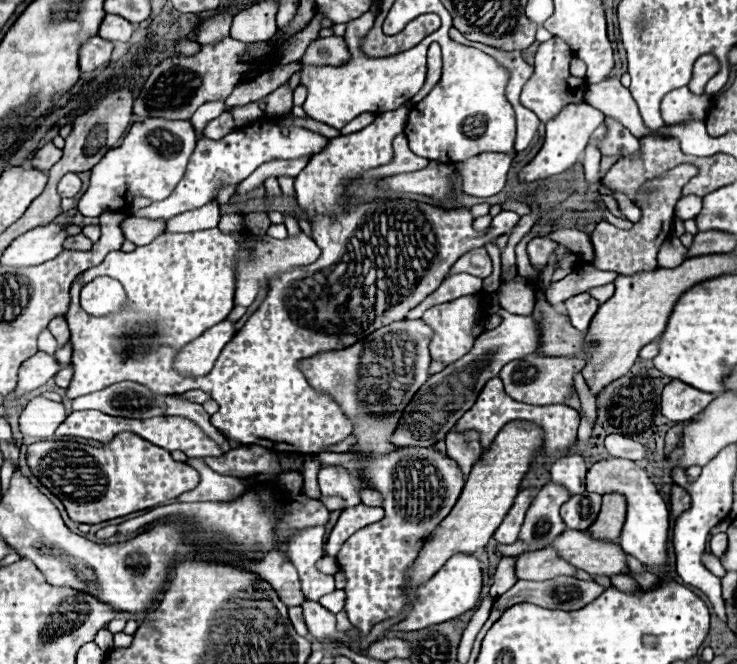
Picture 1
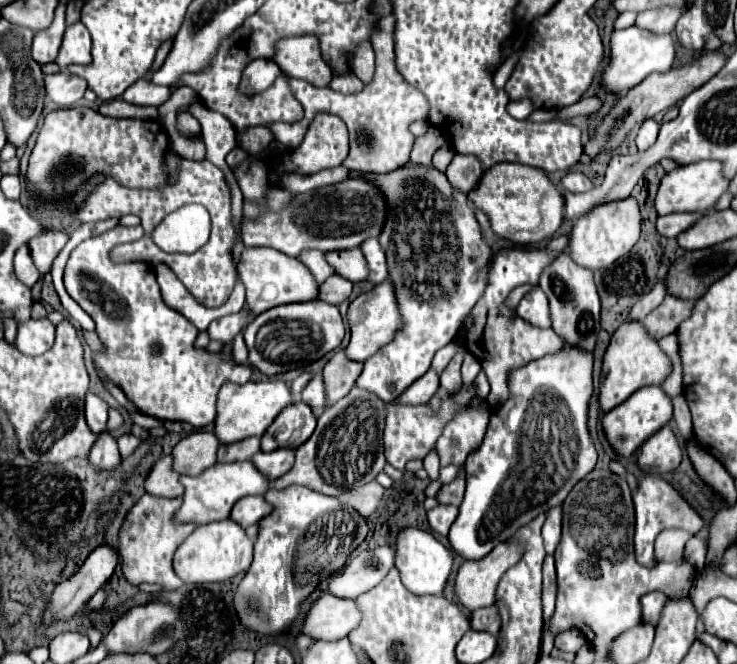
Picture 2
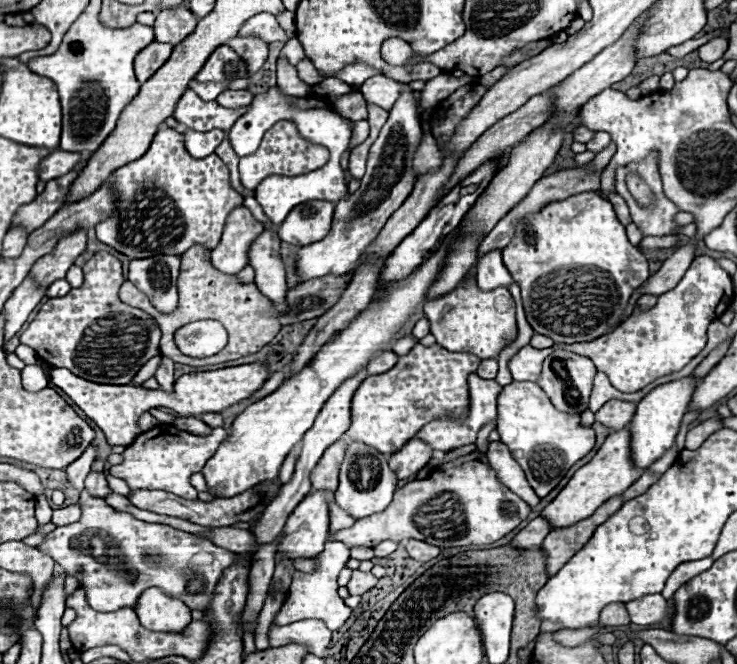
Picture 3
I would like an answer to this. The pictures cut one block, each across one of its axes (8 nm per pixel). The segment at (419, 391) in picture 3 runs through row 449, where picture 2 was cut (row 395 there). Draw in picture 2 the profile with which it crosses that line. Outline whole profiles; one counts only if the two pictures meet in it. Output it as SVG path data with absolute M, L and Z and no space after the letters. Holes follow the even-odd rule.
M402 166L390 174L368 174L368 178L380 186L386 194L386 200L390 200L390 214L378 240L390 262L390 278L398 290L398 304L402 306L406 328L398 332L394 342L382 346L364 362L364 370L358 376L356 386L372 392L384 404L390 404L396 402L416 378L426 374L436 350L452 342L458 334L462 318L478 302L486 286L486 278L482 278L482 258L486 258L486 250L490 250L490 246L482 240L482 232L478 230L478 222L474 222L474 210L470 210L468 198L464 194L454 194L442 172L434 168L422 170L414 166Z

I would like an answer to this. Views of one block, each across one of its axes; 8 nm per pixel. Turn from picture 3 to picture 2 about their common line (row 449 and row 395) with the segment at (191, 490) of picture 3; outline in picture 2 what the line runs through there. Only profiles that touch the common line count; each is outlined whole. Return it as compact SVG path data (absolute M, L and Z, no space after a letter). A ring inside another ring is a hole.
M116 226L110 232L104 232L100 236L92 236L84 242L80 242L66 264L64 270L64 284L66 292L86 310L92 320L96 322L96 334L100 336L102 344L106 346L106 354L94 354L94 362L104 370L104 374L116 382L124 394L136 404L136 408L148 416L160 418L160 420L182 420L192 424L194 428L204 428L216 418L216 396L224 382L244 384L250 380L252 366L238 366L234 360L222 362L218 354L208 354L206 350L196 350L196 326L188 322L182 314L168 308L162 302L154 268L146 262L132 261L116 264L110 258L110 252L114 246L134 242L142 238L144 230L142 226ZM160 344L160 354L152 354L152 346Z

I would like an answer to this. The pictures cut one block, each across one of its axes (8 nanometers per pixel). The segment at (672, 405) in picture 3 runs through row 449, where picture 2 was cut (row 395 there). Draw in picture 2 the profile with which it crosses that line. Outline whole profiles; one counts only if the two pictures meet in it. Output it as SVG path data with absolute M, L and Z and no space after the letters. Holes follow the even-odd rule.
M646 386L646 388L636 390L626 402L622 402L614 410L610 410L604 416L602 426L604 426L604 432L610 440L610 444L616 450L616 454L630 456L632 452L638 450L638 446L646 438L650 438L654 432L658 432L662 424L668 424L670 418L672 418L672 398L662 390L662 386Z

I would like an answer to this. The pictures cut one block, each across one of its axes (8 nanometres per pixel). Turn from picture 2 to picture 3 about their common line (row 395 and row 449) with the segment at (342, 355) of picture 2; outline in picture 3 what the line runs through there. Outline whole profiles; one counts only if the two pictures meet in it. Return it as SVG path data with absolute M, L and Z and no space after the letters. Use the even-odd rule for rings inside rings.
M344 438L334 442L324 452L324 456L320 458L318 466L312 470L312 476L310 476L314 490L332 490L332 492L336 490L336 486L338 486L338 470L340 470L344 452L346 452L346 440Z

